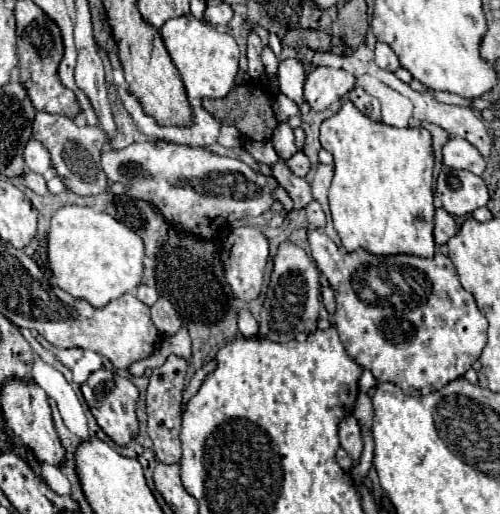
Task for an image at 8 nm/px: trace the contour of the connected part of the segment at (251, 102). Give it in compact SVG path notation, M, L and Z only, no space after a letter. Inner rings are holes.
M247 82L247 84L235 86L225 98L217 98L217 100L205 98L203 106L207 112L213 112L213 116L217 116L221 124L233 124L249 140L271 140L271 134L279 124L271 110L273 100L275 96L271 92L265 92L263 86L257 86L255 82ZM265 114L267 114L267 120L265 120ZM265 124L267 124L267 136L265 136Z

